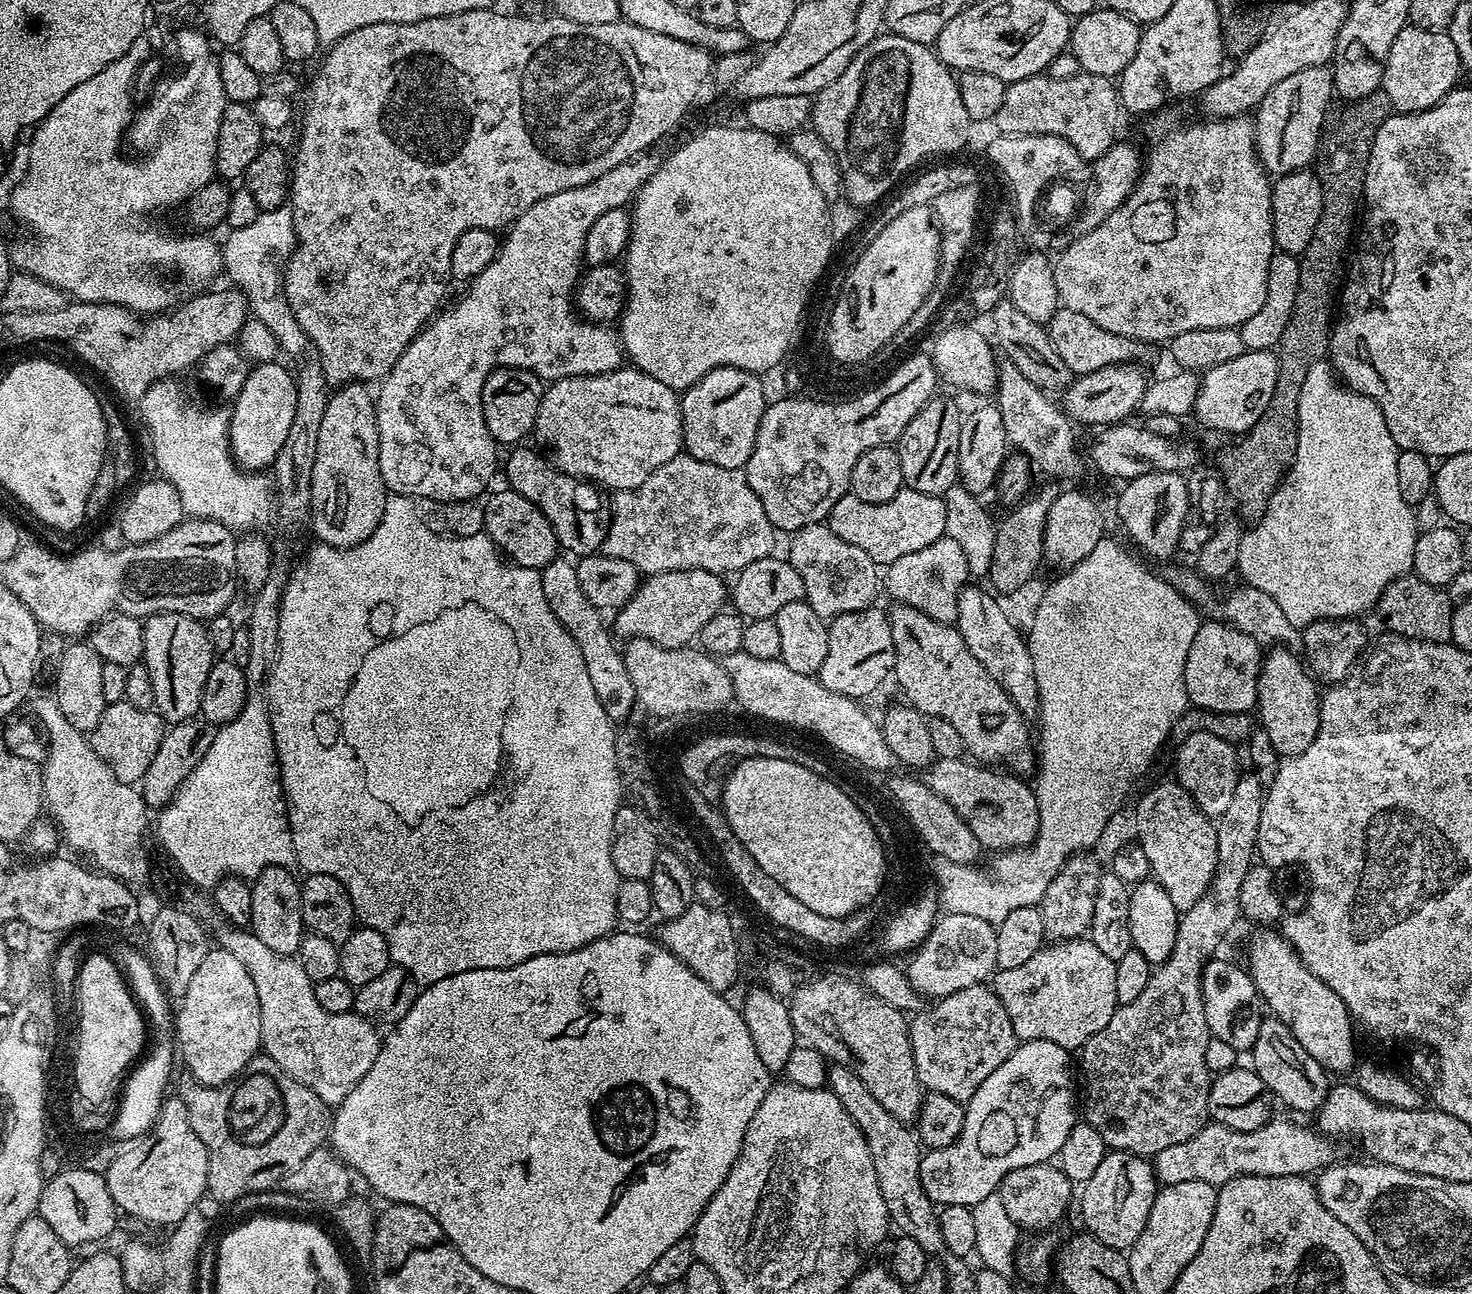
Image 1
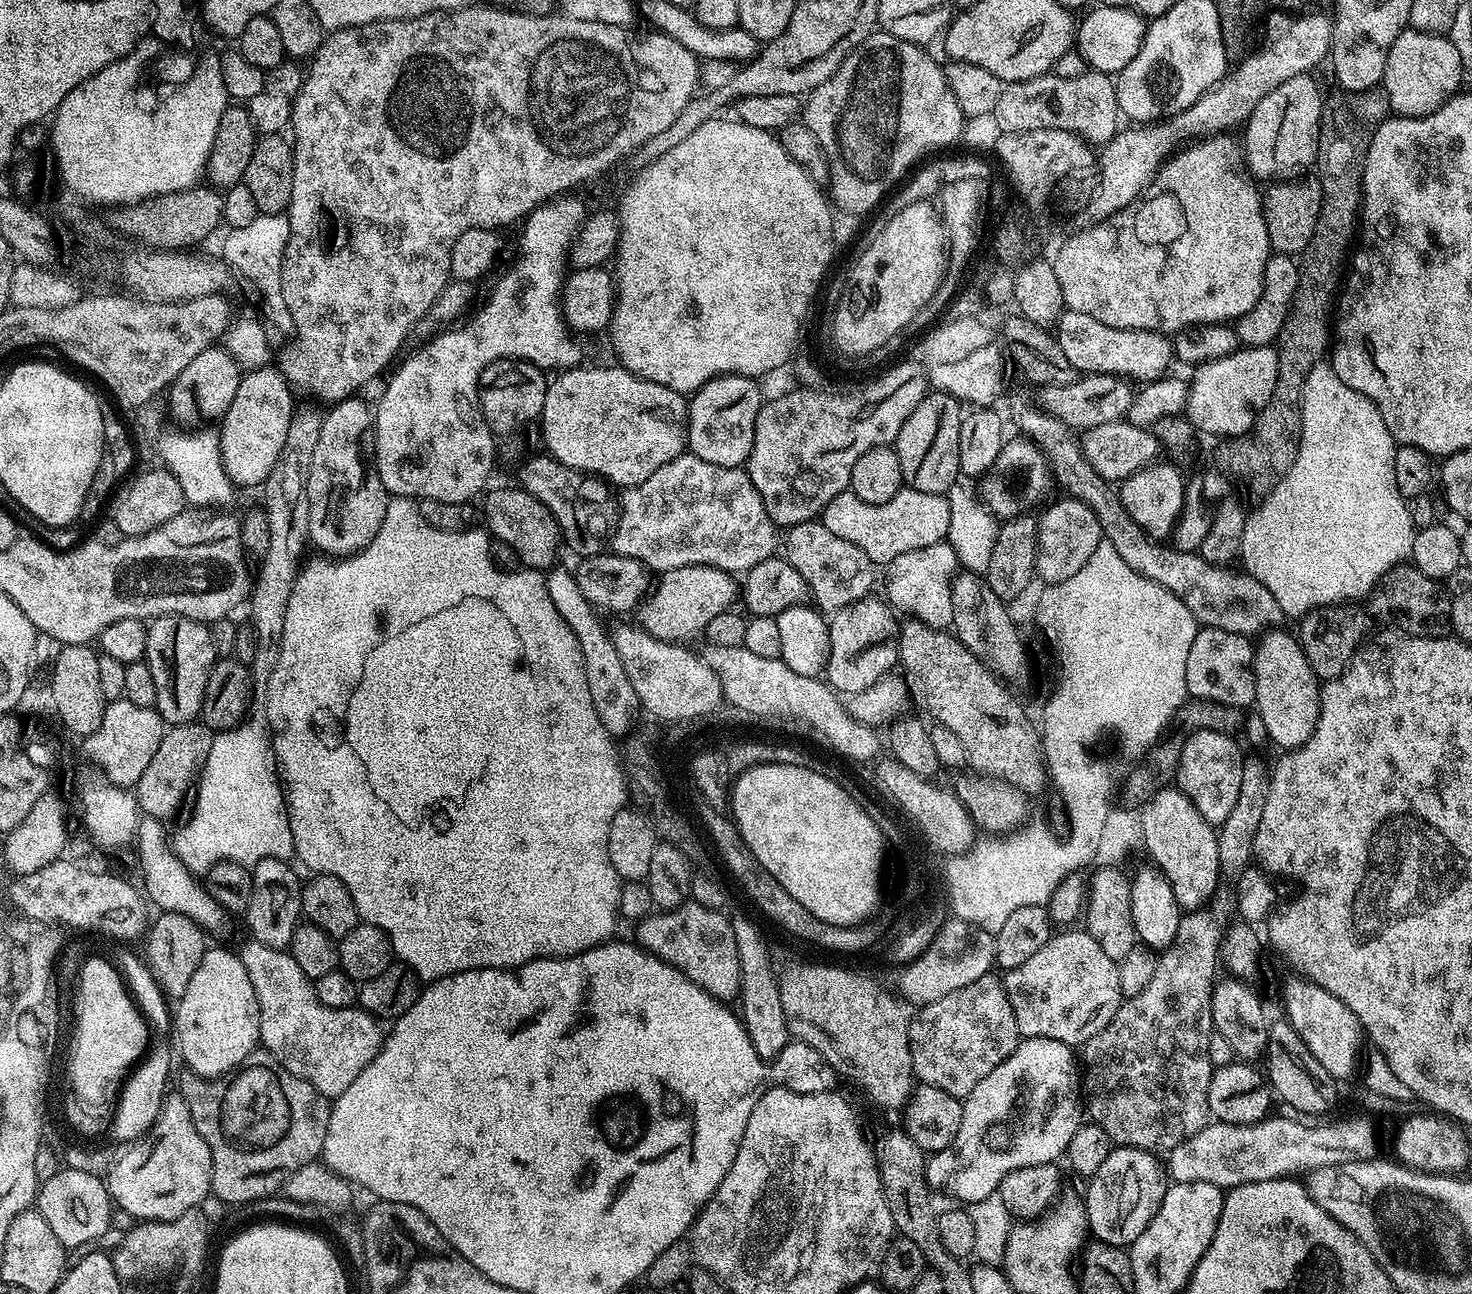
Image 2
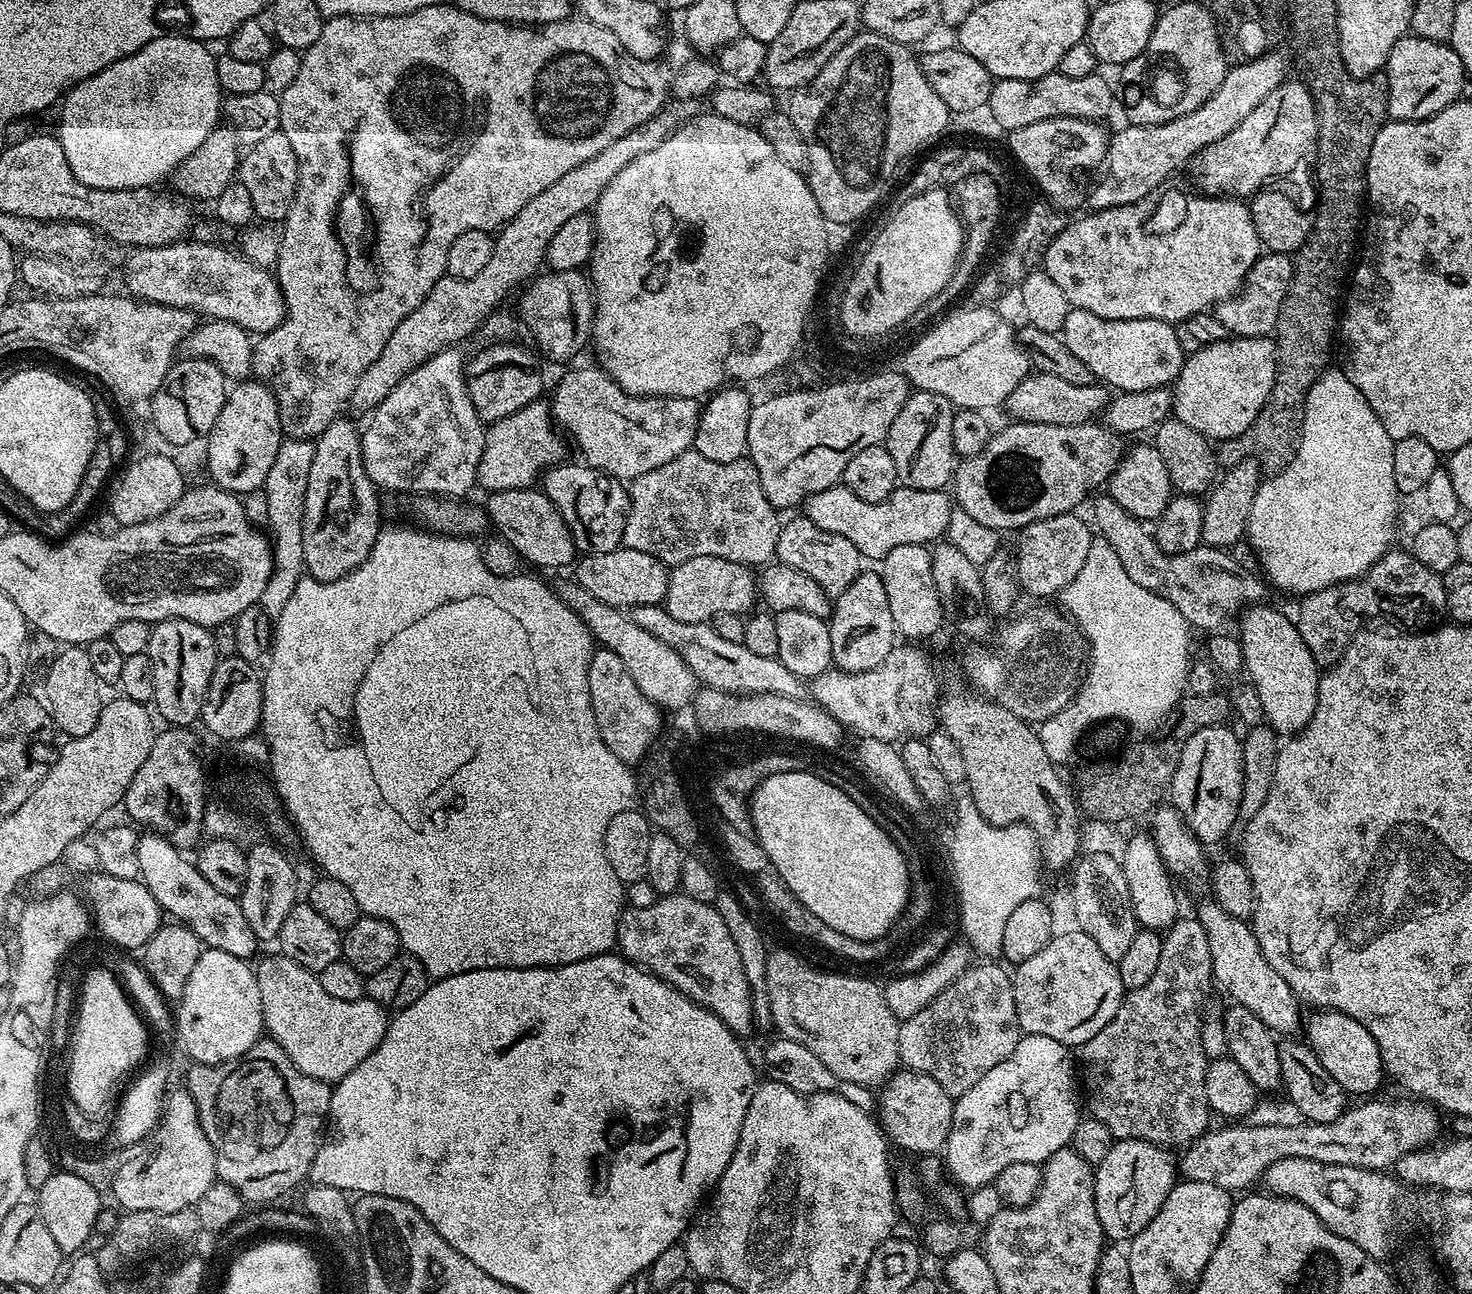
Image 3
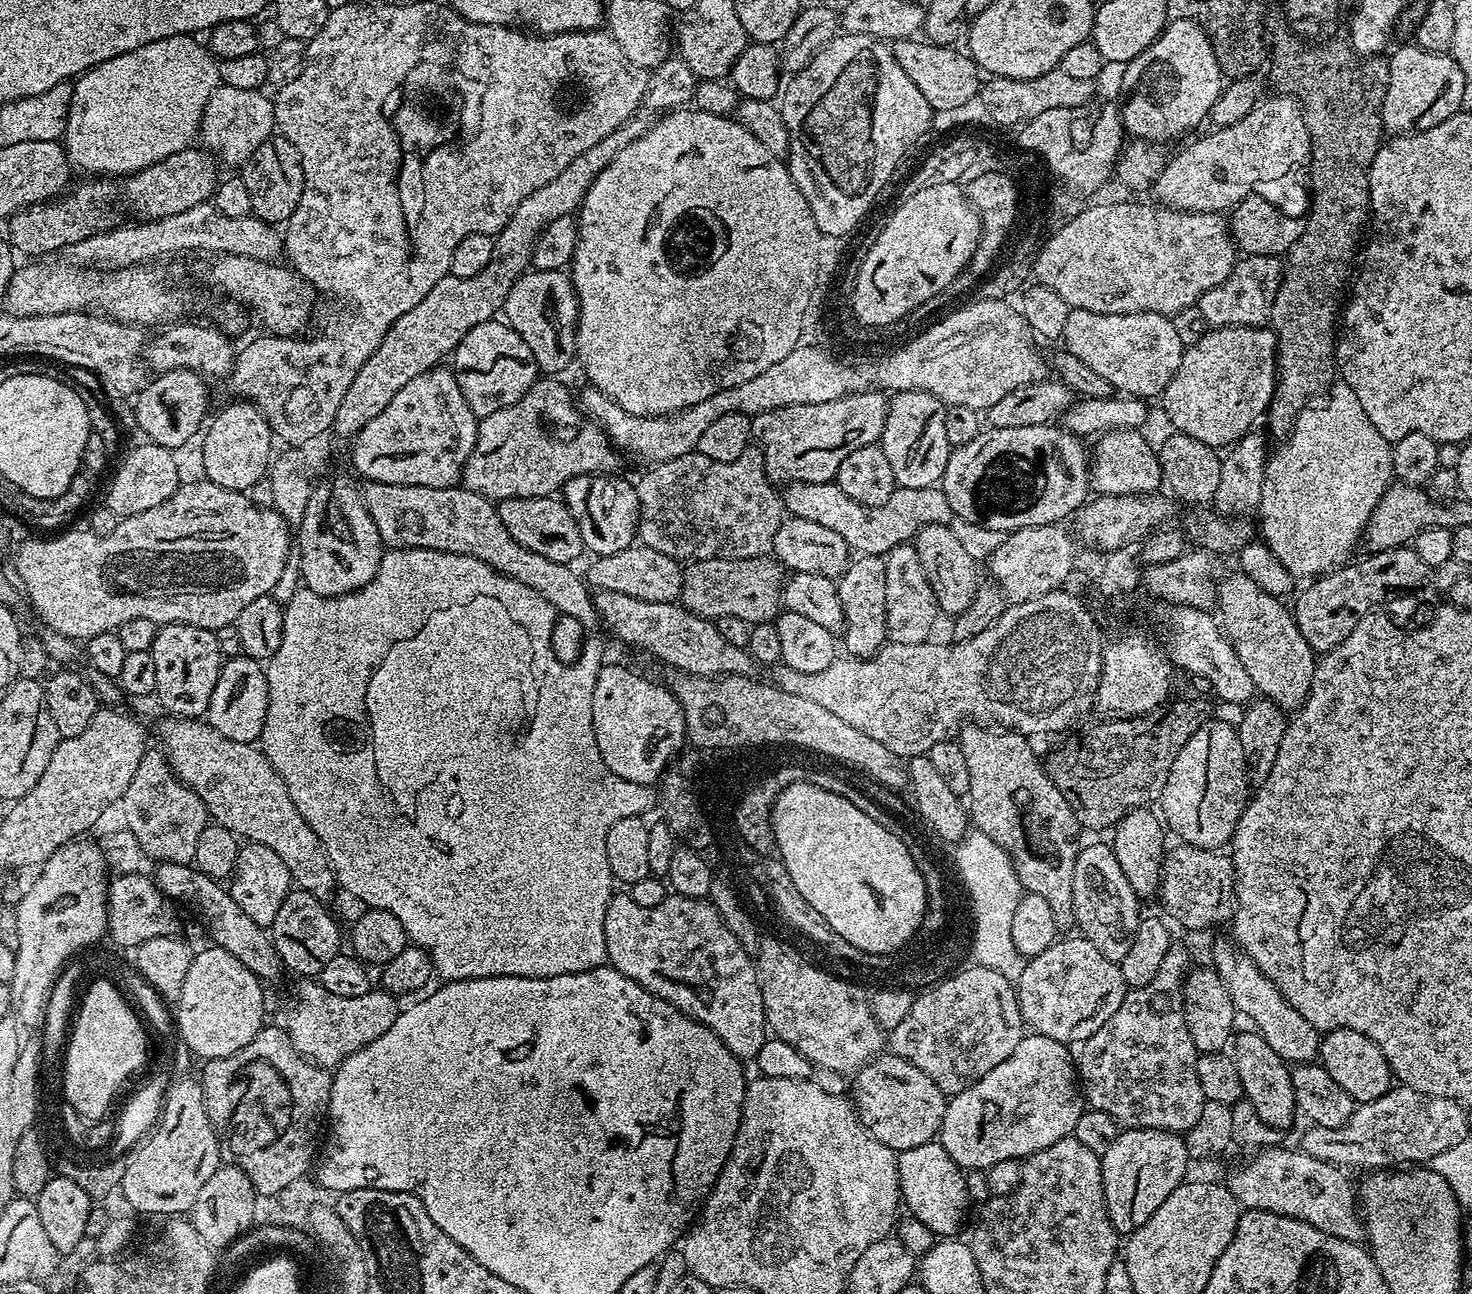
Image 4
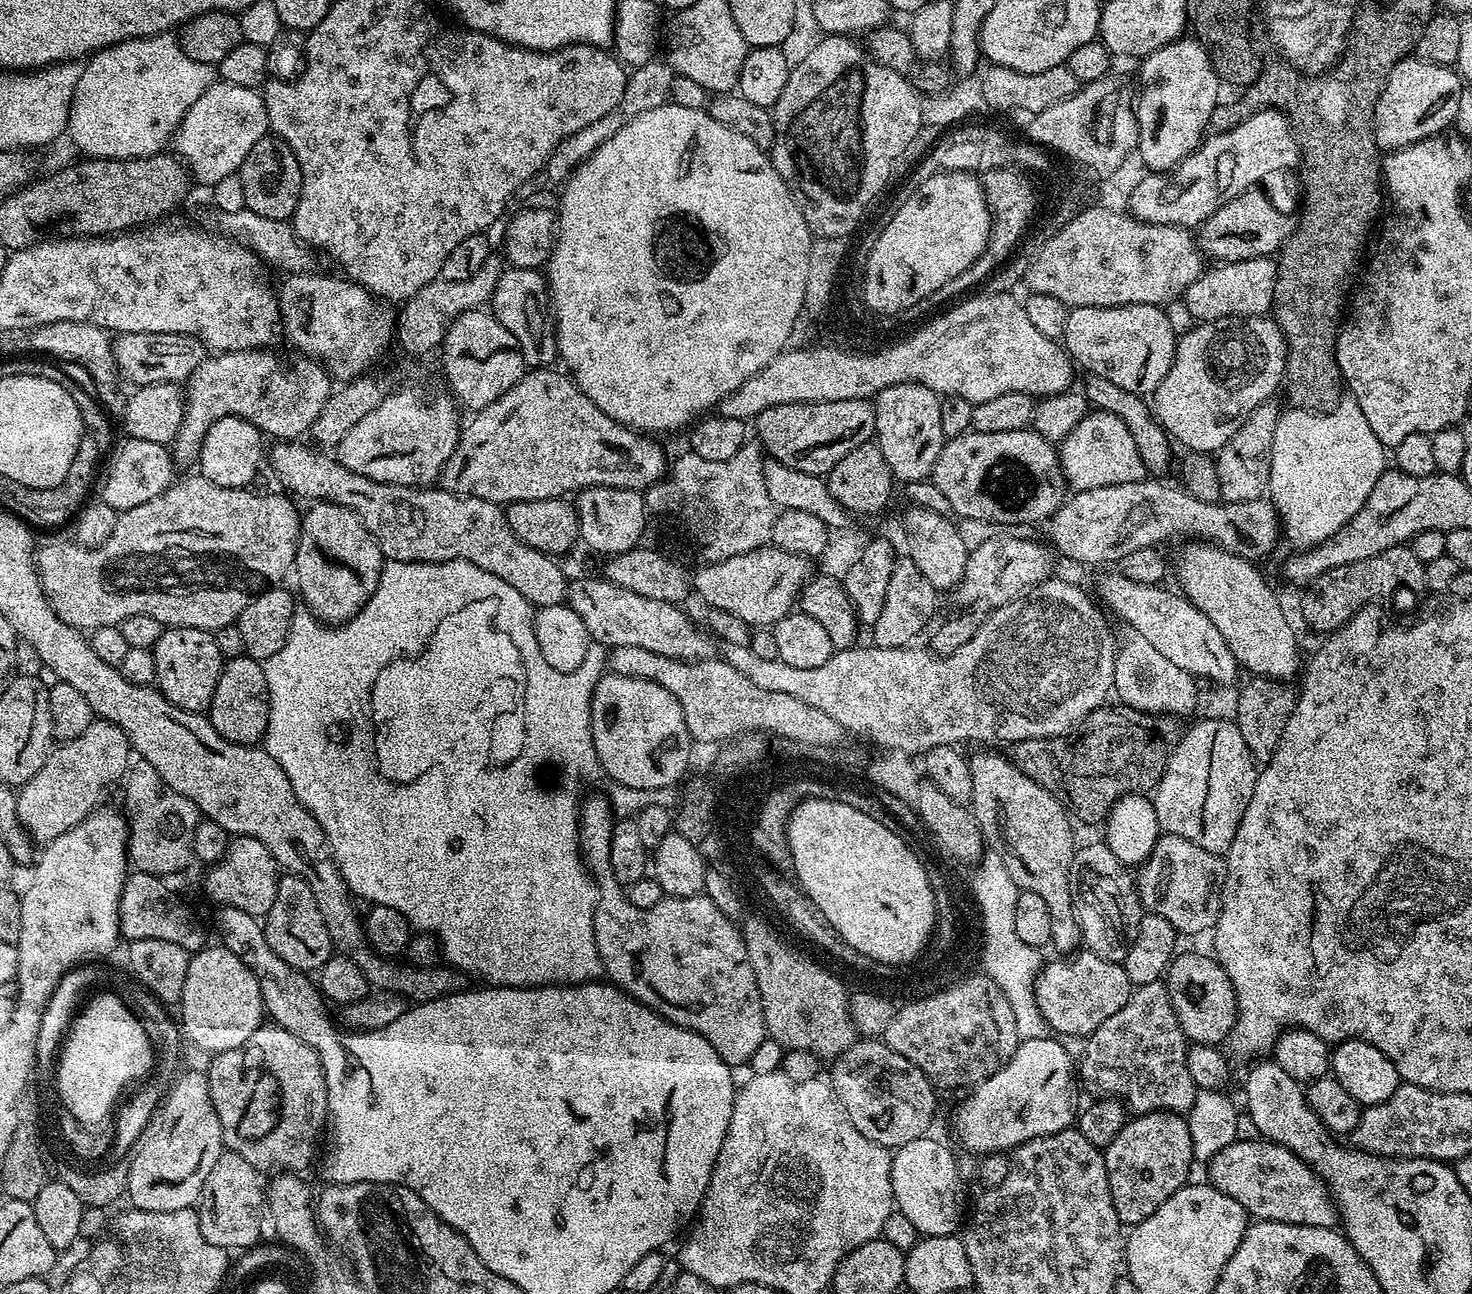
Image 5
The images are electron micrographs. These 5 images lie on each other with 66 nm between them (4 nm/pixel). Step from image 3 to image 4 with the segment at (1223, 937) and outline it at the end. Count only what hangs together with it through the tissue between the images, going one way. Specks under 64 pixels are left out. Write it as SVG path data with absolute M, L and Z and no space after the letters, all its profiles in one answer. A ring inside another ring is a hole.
M1225 938L1213 946L1210 964L1226 982L1226 990L1230 990L1230 998L1237 1013L1243 1019L1245 1016L1257 1024L1253 1025L1260 1036L1270 1042L1270 1047L1274 1049L1274 1054L1278 1054L1278 1058L1295 1066L1315 1061L1319 1057L1322 1033L1310 1026L1310 1022L1306 1022L1306 1018L1302 1018L1302 1014L1298 1014L1298 1010L1294 1010L1290 1002L1286 1002L1278 986L1274 986L1274 982L1270 982L1270 978L1266 978L1266 974L1262 974L1256 963L1231 939Z

